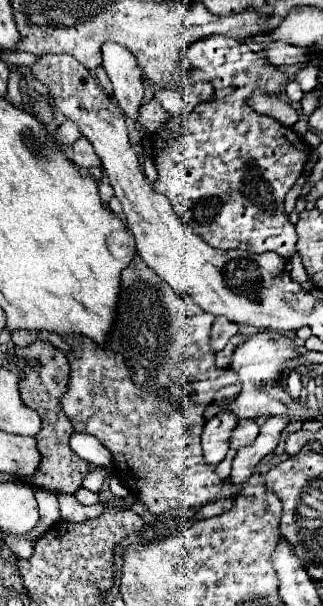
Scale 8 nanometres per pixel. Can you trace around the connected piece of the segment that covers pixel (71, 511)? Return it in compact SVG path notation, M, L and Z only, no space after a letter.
M59 494L60 519L63 521L86 521L96 519L102 513L102 505L96 507L84 507L76 501L74 495Z

